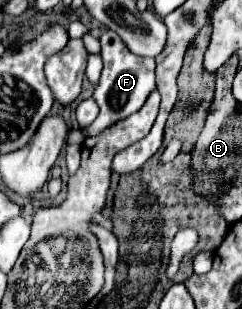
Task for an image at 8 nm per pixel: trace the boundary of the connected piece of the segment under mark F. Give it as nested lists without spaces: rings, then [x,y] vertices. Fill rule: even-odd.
[[[106,31],[100,37],[100,45],[102,45],[100,55],[102,55],[104,67],[102,67],[100,81],[98,81],[94,95],[92,95],[100,107],[100,113],[92,125],[82,129],[84,135],[96,135],[102,129],[106,129],[106,127],[122,121],[124,117],[136,113],[144,105],[150,91],[156,87],[156,83],[154,83],[154,59],[152,57],[134,55],[114,31]]]

